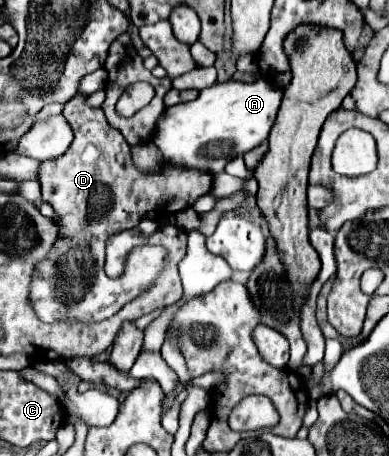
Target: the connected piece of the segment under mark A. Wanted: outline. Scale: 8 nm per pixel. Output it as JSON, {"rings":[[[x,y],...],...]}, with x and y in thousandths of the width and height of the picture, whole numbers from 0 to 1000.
{"rings":[[[681,173],[650,182],[553,182],[522,195],[496,221],[424,235],[404,261],[388,309],[414,331],[424,357],[553,384],[573,375],[584,353],[656,327],[692,300],[722,217],[728,200]]]}

